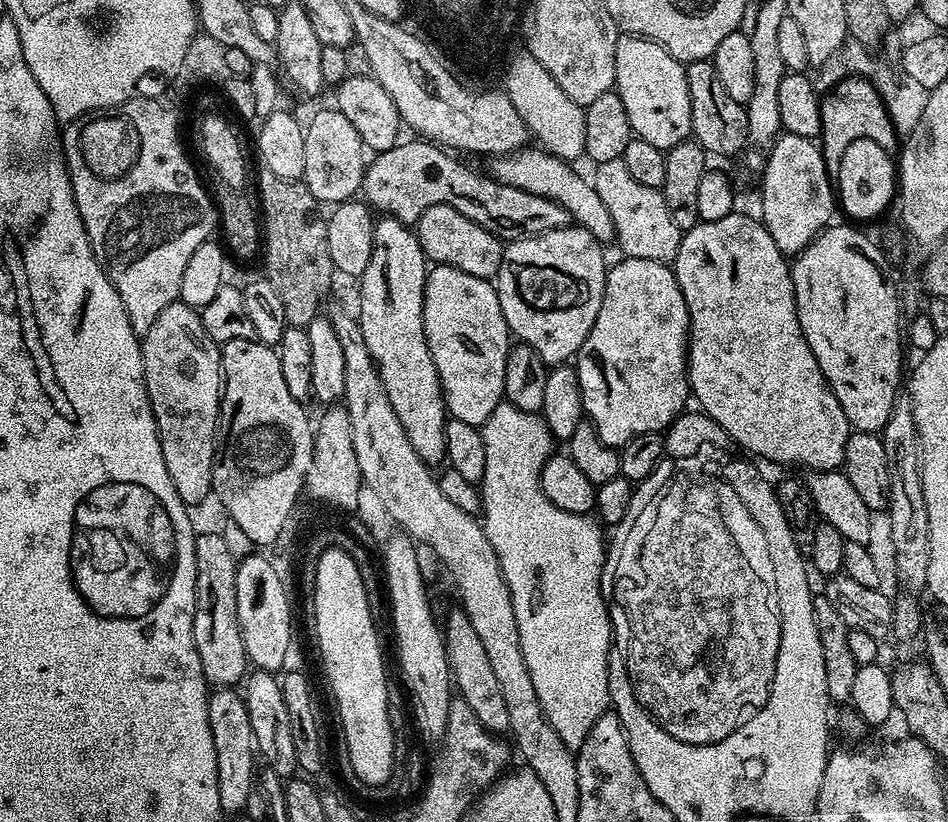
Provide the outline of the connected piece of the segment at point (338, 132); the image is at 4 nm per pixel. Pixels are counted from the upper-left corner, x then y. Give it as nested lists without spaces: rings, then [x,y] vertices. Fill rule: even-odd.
[[[328,106],[321,112],[314,113],[304,124],[304,137],[306,138],[306,170],[302,183],[310,190],[310,194],[314,194],[314,198],[324,206],[335,206],[353,199],[364,186],[366,149],[362,138],[358,138],[358,130],[354,130],[354,125],[347,120],[346,114],[339,112],[335,106]]]

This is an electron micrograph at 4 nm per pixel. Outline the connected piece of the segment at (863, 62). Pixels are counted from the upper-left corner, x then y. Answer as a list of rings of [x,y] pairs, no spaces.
[[[853,38],[845,41],[836,55],[828,60],[826,64],[817,67],[813,84],[817,93],[824,94],[846,77],[860,76],[869,79],[883,99],[897,137],[905,140],[914,132],[914,127],[918,126],[918,121],[922,118],[923,111],[926,110],[930,91],[921,83],[905,75],[901,77],[902,84],[899,84],[898,81],[894,80],[894,74],[889,66],[878,58],[874,59],[869,52],[871,51],[867,48],[867,45],[857,42]]]

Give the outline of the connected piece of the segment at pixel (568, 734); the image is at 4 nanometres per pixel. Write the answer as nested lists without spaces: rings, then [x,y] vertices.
[[[501,402],[494,414],[486,418],[482,426],[484,437],[482,446],[486,446],[486,474],[482,481],[480,494],[480,506],[482,509],[482,523],[486,538],[490,538],[490,546],[494,546],[494,554],[498,554],[498,566],[502,566],[502,578],[506,578],[506,586],[510,590],[510,602],[514,602],[514,622],[518,622],[518,642],[522,642],[522,658],[526,658],[526,670],[530,670],[530,678],[534,681],[534,690],[538,693],[538,702],[554,730],[558,730],[558,738],[566,742],[566,746],[578,750],[582,742],[586,742],[586,734],[590,734],[590,726],[602,718],[602,714],[609,711],[608,699],[608,657],[614,652],[614,635],[612,633],[612,620],[608,616],[608,602],[605,589],[600,589],[600,579],[605,579],[606,564],[604,568],[604,532],[599,519],[591,515],[570,514],[566,510],[558,510],[546,494],[542,494],[540,475],[542,466],[549,456],[553,455],[554,439],[547,428],[547,422],[540,414],[518,410],[518,406],[507,402]]]

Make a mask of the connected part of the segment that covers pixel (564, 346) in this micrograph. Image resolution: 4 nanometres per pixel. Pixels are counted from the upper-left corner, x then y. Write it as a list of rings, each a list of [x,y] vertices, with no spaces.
[[[569,226],[560,232],[549,233],[549,236],[541,237],[540,240],[524,239],[524,244],[516,244],[515,247],[508,244],[505,247],[500,269],[496,271],[494,277],[498,302],[502,306],[502,314],[506,318],[509,333],[519,343],[538,350],[538,358],[542,358],[544,364],[549,366],[567,365],[579,352],[582,342],[586,342],[586,334],[590,334],[590,326],[594,326],[594,318],[598,318],[598,310],[602,306],[602,298],[604,297],[604,277],[606,275],[604,252],[605,249],[596,241],[594,234],[590,234],[585,228],[579,226]]]

